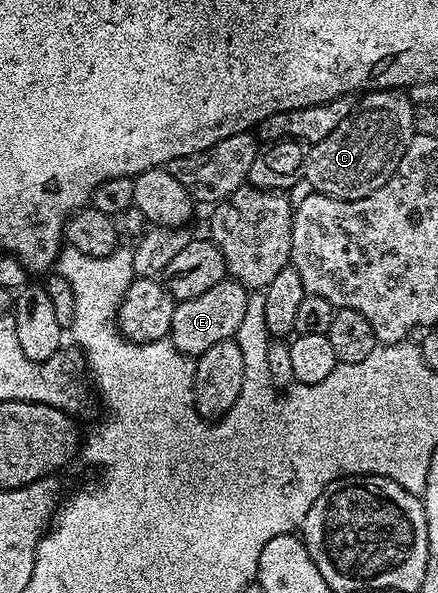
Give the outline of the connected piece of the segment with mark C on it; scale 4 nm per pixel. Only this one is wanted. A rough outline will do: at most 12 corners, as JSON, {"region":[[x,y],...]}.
{"region":[[372,90],[306,149],[302,179],[360,200],[416,134],[406,91]]}

